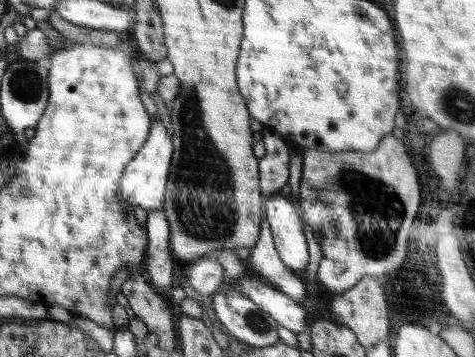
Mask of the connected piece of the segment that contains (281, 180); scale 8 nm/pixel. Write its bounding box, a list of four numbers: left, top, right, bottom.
[258,131,291,201]

